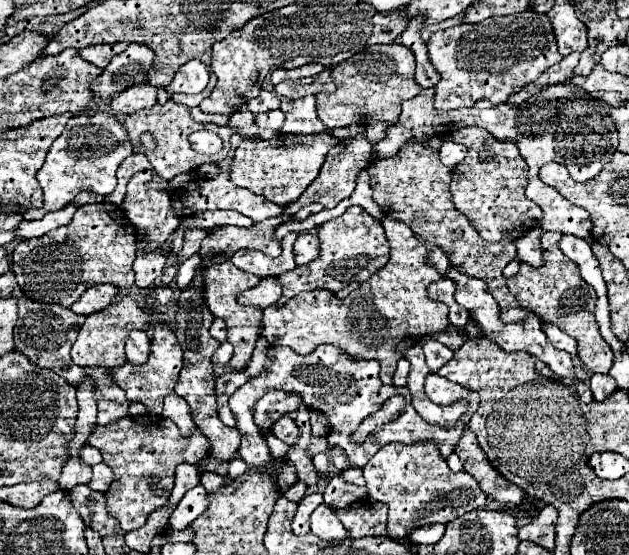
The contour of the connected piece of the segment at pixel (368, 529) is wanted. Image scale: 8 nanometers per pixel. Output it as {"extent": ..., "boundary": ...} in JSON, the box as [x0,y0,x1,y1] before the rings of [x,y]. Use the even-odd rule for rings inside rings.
{"extent":[337,498,387,538],"boundary":[[[369,498],[357,500],[351,506],[337,510],[337,518],[351,538],[387,534],[387,508],[385,504]]]}

